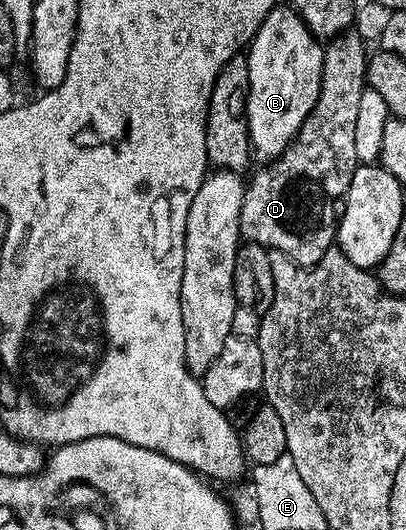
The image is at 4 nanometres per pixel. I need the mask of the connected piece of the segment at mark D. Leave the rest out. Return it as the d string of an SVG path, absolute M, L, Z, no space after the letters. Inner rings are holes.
M348 30L339 36L332 37L327 41L324 48L324 61L322 62L322 78L320 79L320 93L318 100L314 102L314 108L310 110L308 117L302 122L298 134L288 144L286 149L275 160L267 161L252 176L252 181L247 181L242 198L242 210L240 211L240 235L245 241L253 244L260 244L269 250L293 250L292 248L304 248L303 267L312 268L326 254L326 250L333 247L336 238L336 225L338 223L338 205L342 197L347 193L348 184L352 180L352 171L358 167L356 151L354 150L354 118L358 118L358 101L362 98L366 87L366 51L364 52L365 43L355 31Z

